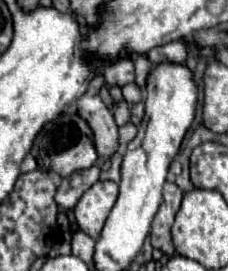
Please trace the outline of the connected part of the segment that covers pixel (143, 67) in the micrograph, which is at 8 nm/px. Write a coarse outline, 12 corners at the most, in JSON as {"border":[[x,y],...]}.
{"border":[[136,54],[136,84],[144,88],[152,62]]}

